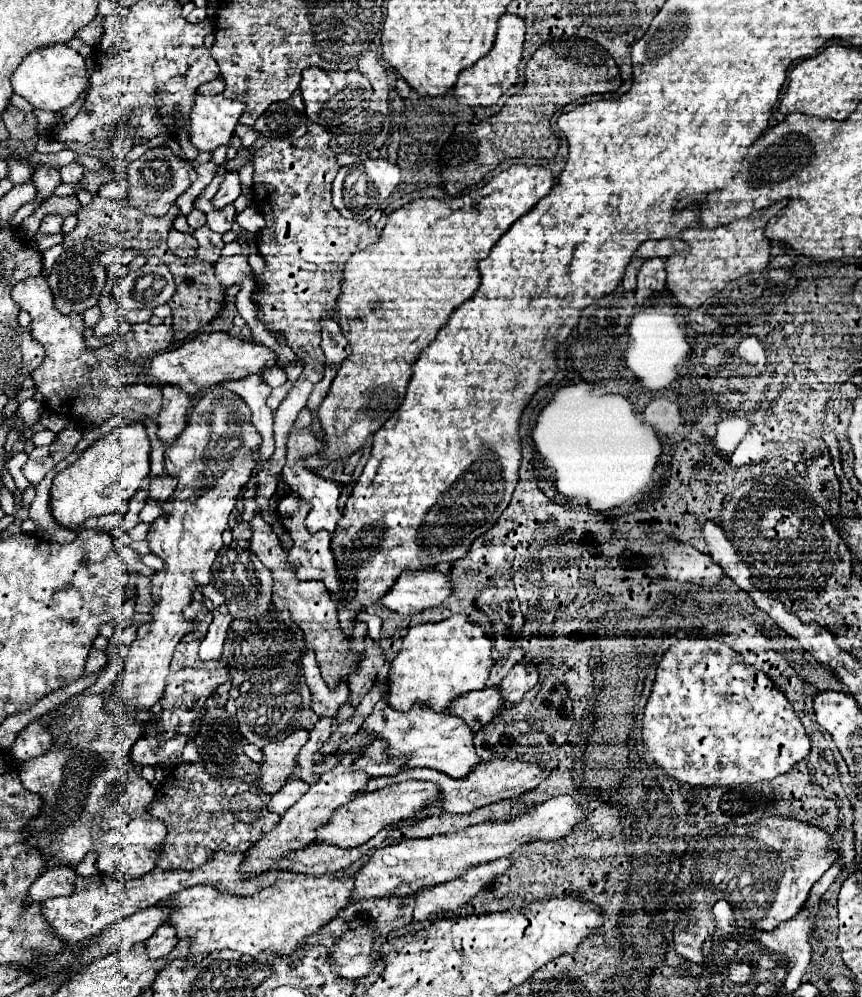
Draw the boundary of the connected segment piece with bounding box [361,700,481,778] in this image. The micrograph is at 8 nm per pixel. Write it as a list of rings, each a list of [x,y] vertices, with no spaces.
[[[383,700],[373,708],[373,714],[365,720],[361,730],[387,740],[389,756],[411,756],[411,760],[407,762],[409,768],[433,768],[451,778],[465,778],[481,762],[481,758],[475,754],[473,732],[465,724],[465,720],[457,716],[437,714],[419,704],[409,712],[397,712]]]

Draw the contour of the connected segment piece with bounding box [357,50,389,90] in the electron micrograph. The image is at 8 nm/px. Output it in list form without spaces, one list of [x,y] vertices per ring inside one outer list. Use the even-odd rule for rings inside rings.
[[[369,50],[361,60],[357,70],[361,74],[365,74],[365,78],[373,84],[373,90],[387,90],[387,70],[383,66],[383,62],[377,58],[377,54],[373,50]]]

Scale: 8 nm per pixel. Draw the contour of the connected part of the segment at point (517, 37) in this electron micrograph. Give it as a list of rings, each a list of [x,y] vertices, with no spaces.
[[[505,14],[499,20],[497,40],[487,56],[483,56],[473,68],[461,72],[457,86],[453,88],[453,96],[459,104],[465,106],[493,106],[497,100],[515,84],[519,84],[519,62],[523,58],[523,42],[525,42],[525,22],[519,16]]]

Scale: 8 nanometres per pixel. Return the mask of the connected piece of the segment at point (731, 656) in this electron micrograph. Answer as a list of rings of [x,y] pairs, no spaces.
[[[681,638],[663,656],[643,716],[643,744],[659,768],[691,786],[731,786],[773,780],[795,768],[811,748],[811,740],[785,700],[785,694],[763,672],[755,672],[737,658],[737,652],[715,638]]]

